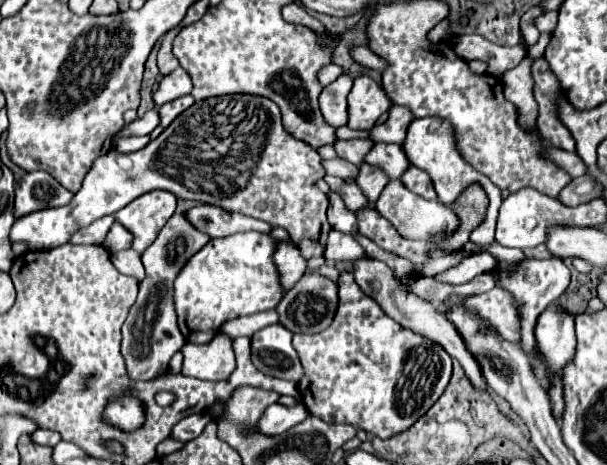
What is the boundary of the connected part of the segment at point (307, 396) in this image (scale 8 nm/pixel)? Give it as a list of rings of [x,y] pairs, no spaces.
[[[351,272],[341,274],[339,282],[339,312],[333,318],[333,324],[319,334],[307,335],[296,333],[293,336],[293,348],[299,354],[303,364],[303,376],[297,384],[303,404],[307,406],[309,414],[329,422],[329,424],[351,424],[367,434],[379,438],[391,438],[407,428],[411,428],[445,392],[449,378],[451,378],[451,364],[447,364],[447,356],[439,358],[437,350],[443,350],[439,344],[409,332],[393,318],[389,318],[381,306],[367,296],[357,282],[353,280]]]

